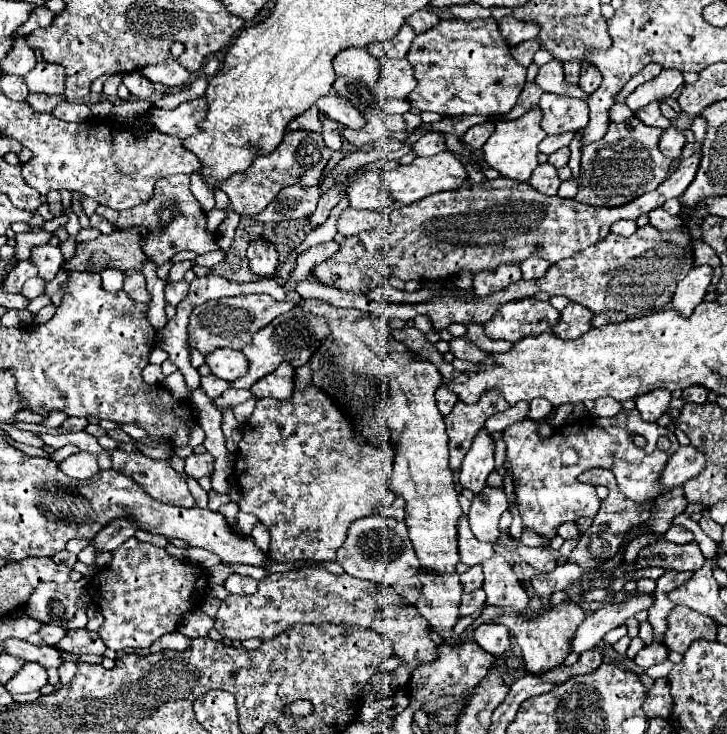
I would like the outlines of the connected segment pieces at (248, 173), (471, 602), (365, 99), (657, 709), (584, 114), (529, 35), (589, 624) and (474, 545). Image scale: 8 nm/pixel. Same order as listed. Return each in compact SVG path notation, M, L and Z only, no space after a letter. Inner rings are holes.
M304 129L288 131L284 135L282 143L272 153L258 155L246 171L234 173L228 179L224 179L222 183L218 183L218 189L222 189L230 197L230 211L240 213L240 215L258 215L274 201L274 197L278 195L278 191L282 187L318 185L330 155L332 155L332 149L328 149L324 145L324 139L320 133L304 131Z
M476 589L476 591L472 591L472 595L464 595L458 611L460 611L462 617L466 617L466 615L472 615L472 613L480 611L484 605L486 605L484 589Z
M348 47L344 51L340 51L334 57L334 71L336 71L336 81L334 81L334 91L344 93L358 109L360 113L366 117L366 127L360 131L352 131L352 129L342 129L342 137L352 143L354 147L362 147L364 143L374 143L378 139L378 131L382 129L382 99L374 95L374 85L376 85L376 77L380 71L380 61L374 59L366 47Z
M656 679L654 685L646 693L646 701L642 705L648 717L670 717L672 713L672 697L668 689L668 679Z
M544 93L538 105L544 111L542 125L548 135L574 133L588 125L588 105L582 99Z
M512 15L502 17L502 19L498 21L498 29L500 29L502 37L508 41L508 45L510 45L510 47L514 47L514 45L518 45L518 43L522 43L522 41L534 39L534 37L536 37L536 33L538 33L536 25L516 21Z
M634 593L634 595L628 595L620 603L602 603L600 609L588 611L584 621L574 631L574 637L570 641L570 651L580 655L584 651L592 649L598 641L602 641L602 637L608 631L624 625L626 619L634 617L634 613L638 613L642 609L650 609L654 605L654 601L656 599L652 593L650 595Z
M462 515L458 519L458 553L460 553L460 561L462 563L466 563L466 565L478 565L478 563L486 561L494 553L492 547L494 547L492 543L476 541L474 533L470 531L466 515Z

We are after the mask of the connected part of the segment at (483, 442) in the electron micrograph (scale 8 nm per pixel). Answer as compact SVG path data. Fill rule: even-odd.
M482 429L462 461L460 485L478 495L486 487L486 477L492 471L494 471L494 445L488 431Z

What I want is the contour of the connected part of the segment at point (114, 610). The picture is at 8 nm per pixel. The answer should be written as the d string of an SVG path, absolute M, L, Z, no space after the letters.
M136 537L120 545L112 563L98 571L88 585L90 599L104 615L98 635L112 651L150 649L162 635L176 631L184 613L198 609L206 591L208 575L204 567L176 559L166 549L142 543Z

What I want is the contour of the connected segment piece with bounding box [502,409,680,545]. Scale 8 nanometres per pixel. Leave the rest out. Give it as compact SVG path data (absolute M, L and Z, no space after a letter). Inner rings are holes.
M622 409L618 417L612 419L592 419L588 425L576 429L574 433L564 433L556 429L550 437L540 437L540 423L524 417L522 421L506 427L502 431L502 441L506 443L506 461L510 463L510 475L514 483L514 493L518 499L518 509L522 515L522 525L546 537L546 545L556 535L556 527L568 521L578 521L580 517L596 517L600 509L600 499L594 487L578 481L578 475L592 467L604 467L614 471L618 481L618 491L632 499L638 505L644 505L656 499L664 485L660 477L666 469L668 459L680 447L676 435L660 427L658 423L648 423L640 417L638 409L626 411ZM630 435L642 435L646 439L646 447L636 447ZM666 435L672 445L668 451L660 451L656 447L658 437Z

